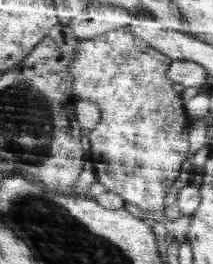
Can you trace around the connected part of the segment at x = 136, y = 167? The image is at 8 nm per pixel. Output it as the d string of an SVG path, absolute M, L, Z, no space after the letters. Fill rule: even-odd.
M130 26L110 31L80 42L80 55L76 54L71 64L76 95L82 100L95 101L102 109L102 121L91 130L88 139L90 161L96 167L98 181L109 191L116 191L127 203L138 206L142 211L160 211L166 216L169 209L168 191L182 175L184 160L190 158L190 119L186 115L184 99L174 90L174 83L168 73L174 60L166 52L152 46L147 39L134 34Z

